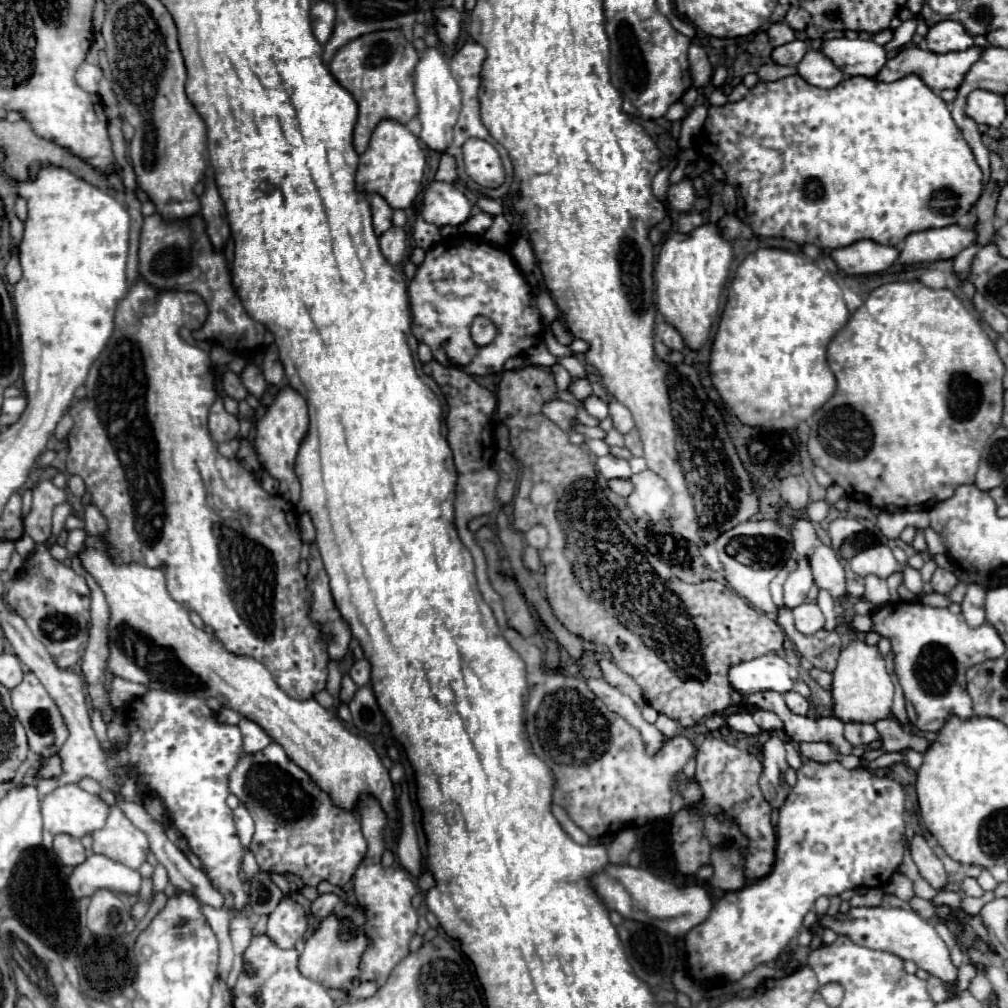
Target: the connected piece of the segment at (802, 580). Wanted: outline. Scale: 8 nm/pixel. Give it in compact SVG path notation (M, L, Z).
M807 557L797 559L797 569L789 573L783 589L785 589L785 603L789 609L801 605L807 599L809 589L813 587L813 573Z

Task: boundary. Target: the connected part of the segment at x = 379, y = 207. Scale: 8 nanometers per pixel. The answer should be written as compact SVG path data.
M371 193L369 195L369 203L371 203L371 211L373 211L373 227L375 227L375 233L381 235L381 233L385 233L391 227L393 207L379 193Z

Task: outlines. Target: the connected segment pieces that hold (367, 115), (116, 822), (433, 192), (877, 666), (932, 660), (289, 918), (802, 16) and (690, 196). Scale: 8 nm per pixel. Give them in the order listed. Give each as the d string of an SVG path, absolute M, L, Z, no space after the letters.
M401 29L361 35L335 53L329 65L331 73L355 97L359 105L359 119L353 133L355 151L359 155L367 149L369 137L381 119L409 123L417 115L417 101L413 93L413 69L417 65L417 59L417 49L405 39Z
M117 807L109 809L105 827L93 831L93 853L107 855L131 869L139 869L139 865L145 861L147 849L149 843L145 833L125 819Z
M433 181L425 193L423 219L437 227L461 225L471 217L471 201L451 183Z
M853 639L839 655L839 663L833 671L833 703L835 715L847 721L861 721L861 723L875 723L891 715L895 685L891 675L887 673L883 655L879 653L877 645L867 645L865 639Z
M909 601L887 603L873 615L873 629L891 641L895 651L895 673L907 703L913 705L917 713L915 727L921 731L939 731L951 713L963 719L973 717L965 671L985 659L1001 657L1007 651L1007 645L995 627L989 623L969 627L962 612L956 614L949 610L949 606L927 607Z
M283 897L267 921L267 935L281 947L291 949L295 941L307 931L305 911L299 903L289 897Z
M791 7L791 9L787 11L785 21L787 21L795 31L801 31L801 29L805 29L807 23L809 23L809 13L807 13L805 9L801 9L801 7Z
M681 179L679 183L669 185L667 189L667 203L675 209L675 211L689 211L691 205L695 201L695 189L693 183L689 179Z

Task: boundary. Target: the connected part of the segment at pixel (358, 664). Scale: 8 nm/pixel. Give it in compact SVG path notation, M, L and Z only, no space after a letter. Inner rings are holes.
M359 659L359 661L355 661L355 665L351 667L349 675L351 675L351 679L355 681L357 687L367 685L369 679L371 679L371 663L369 663L367 659Z

